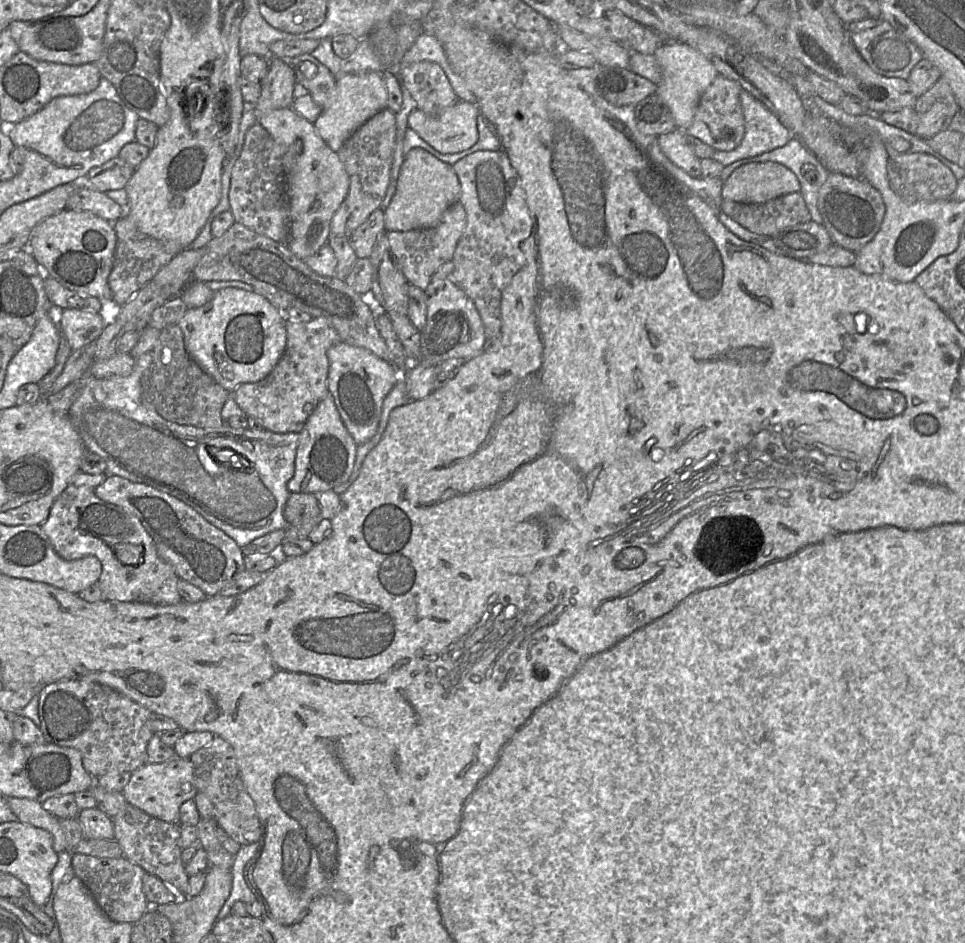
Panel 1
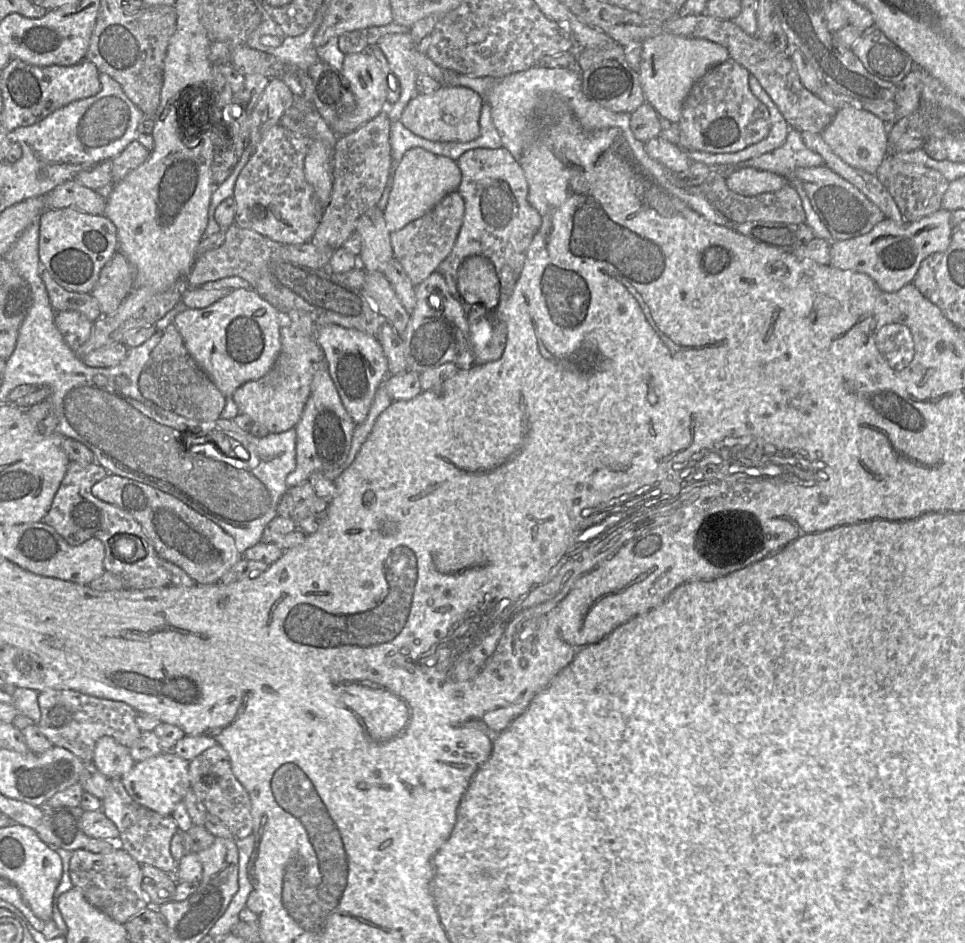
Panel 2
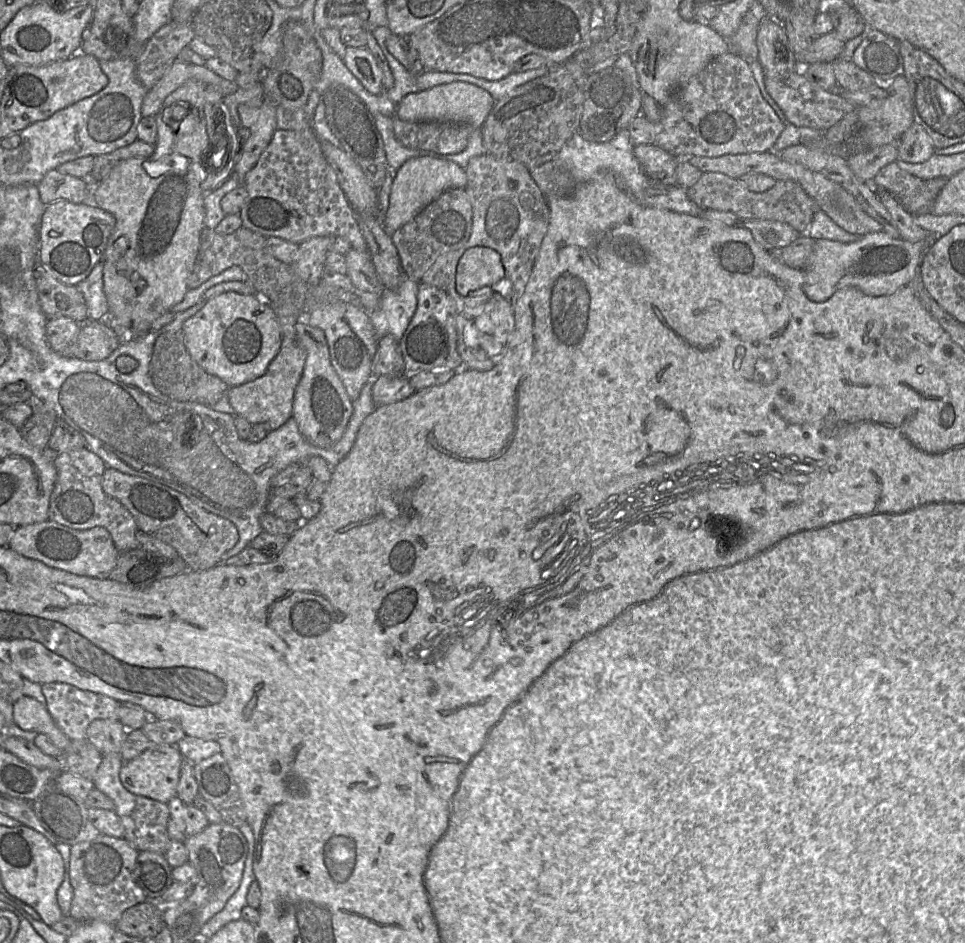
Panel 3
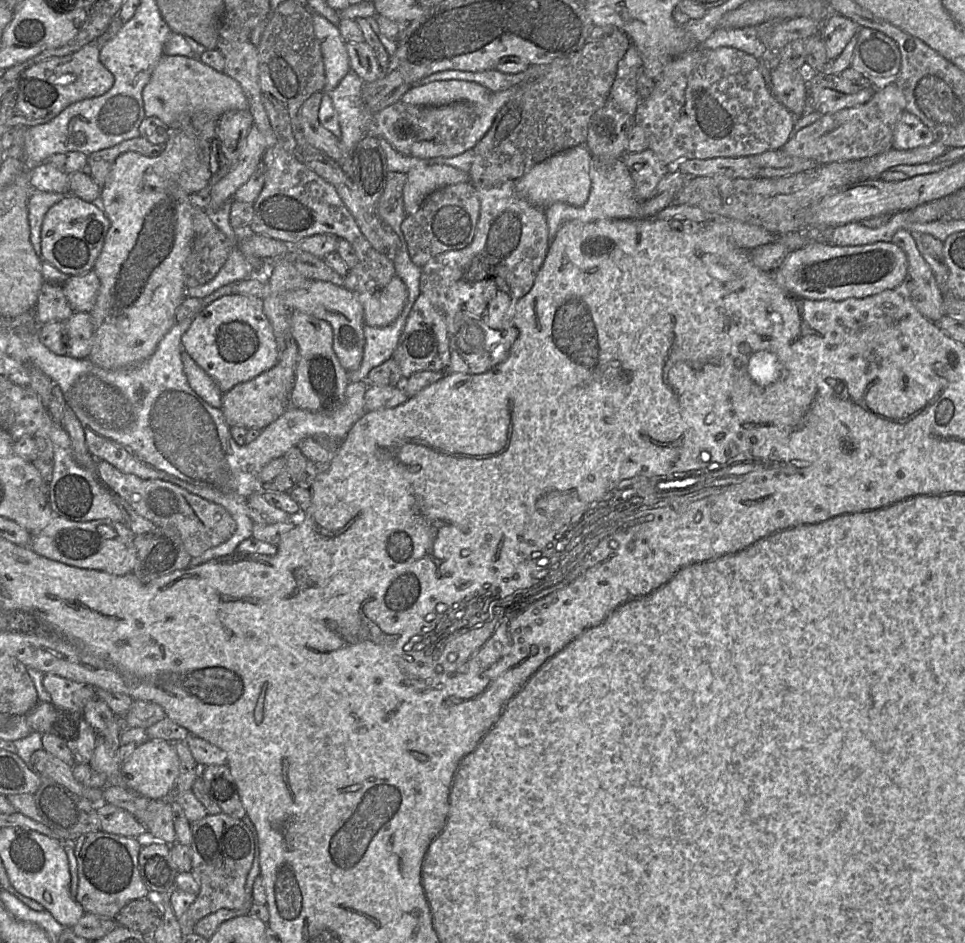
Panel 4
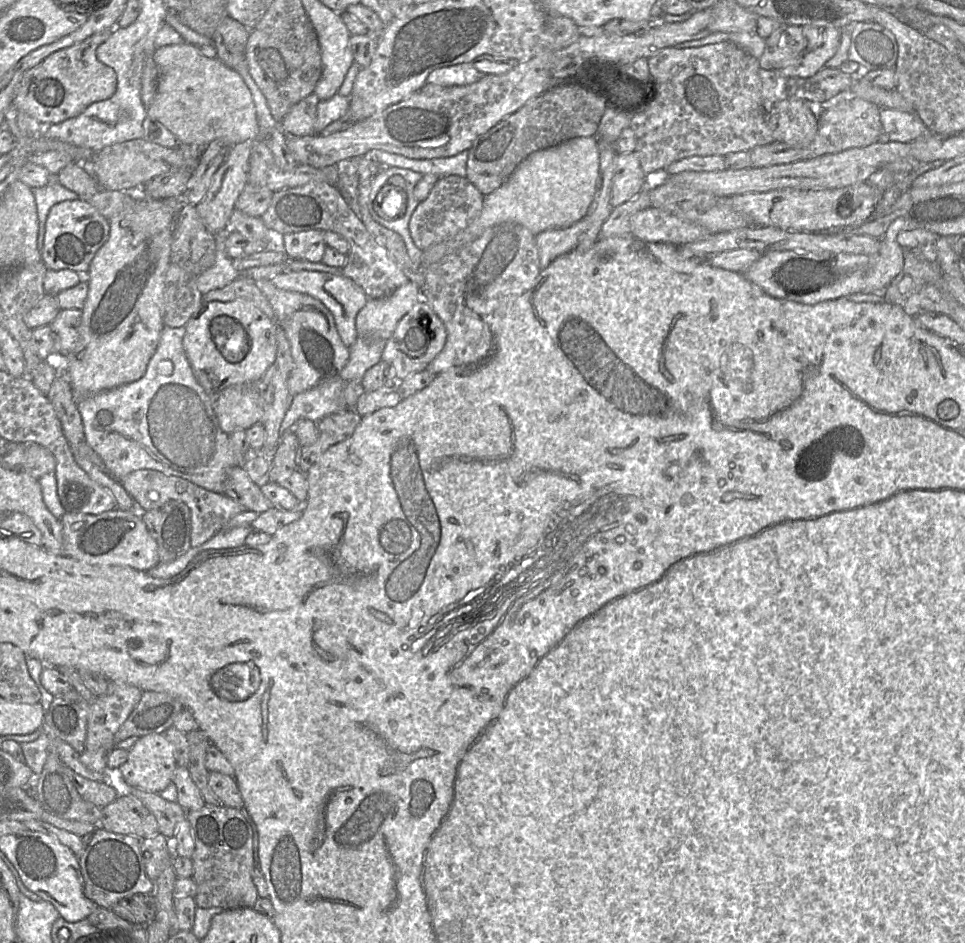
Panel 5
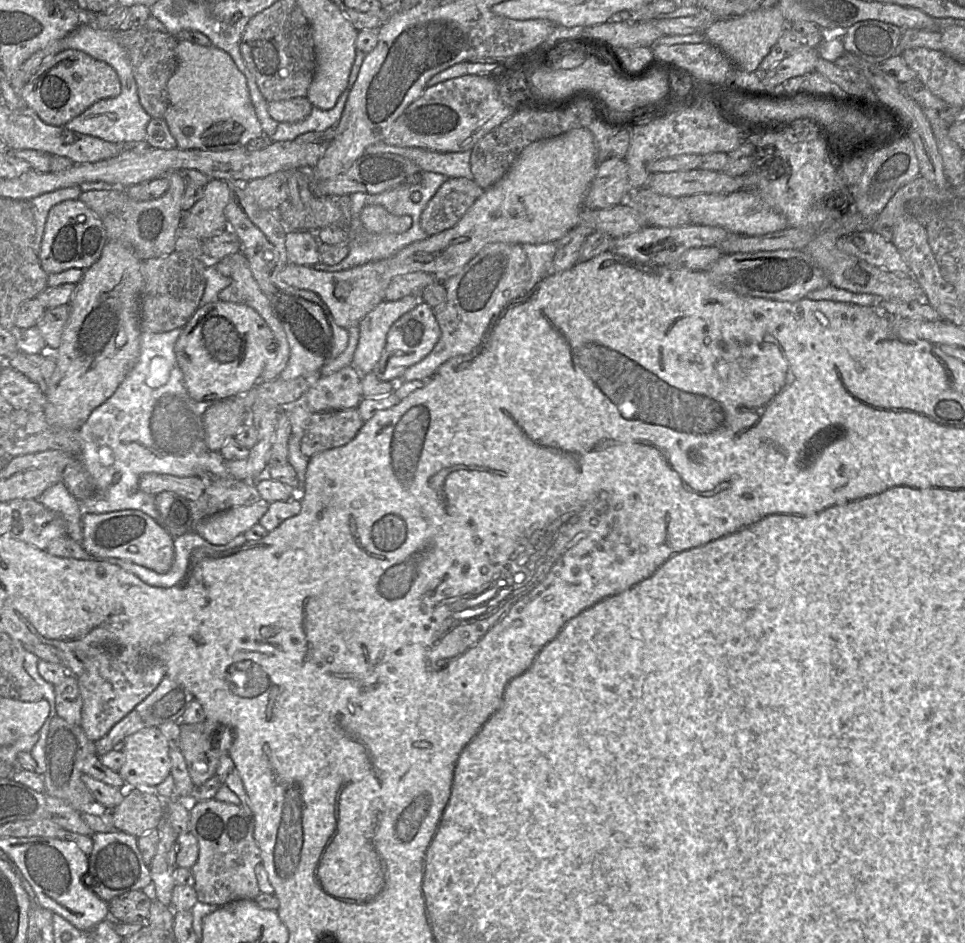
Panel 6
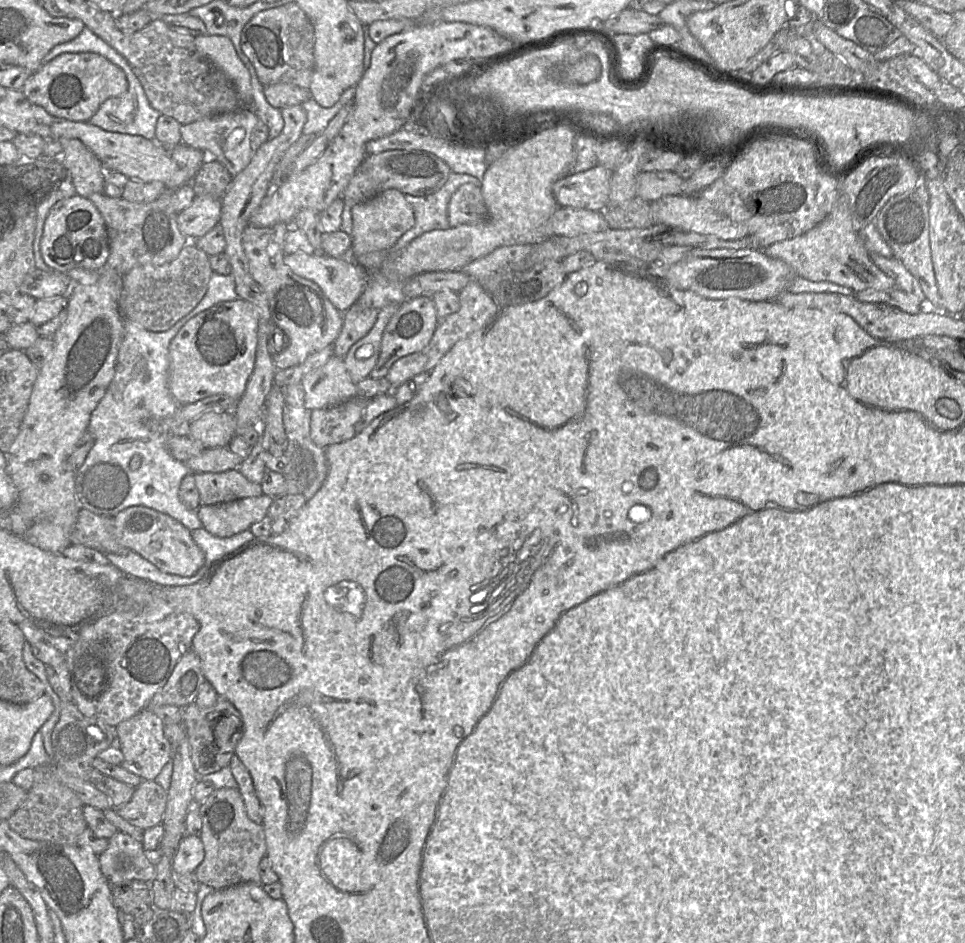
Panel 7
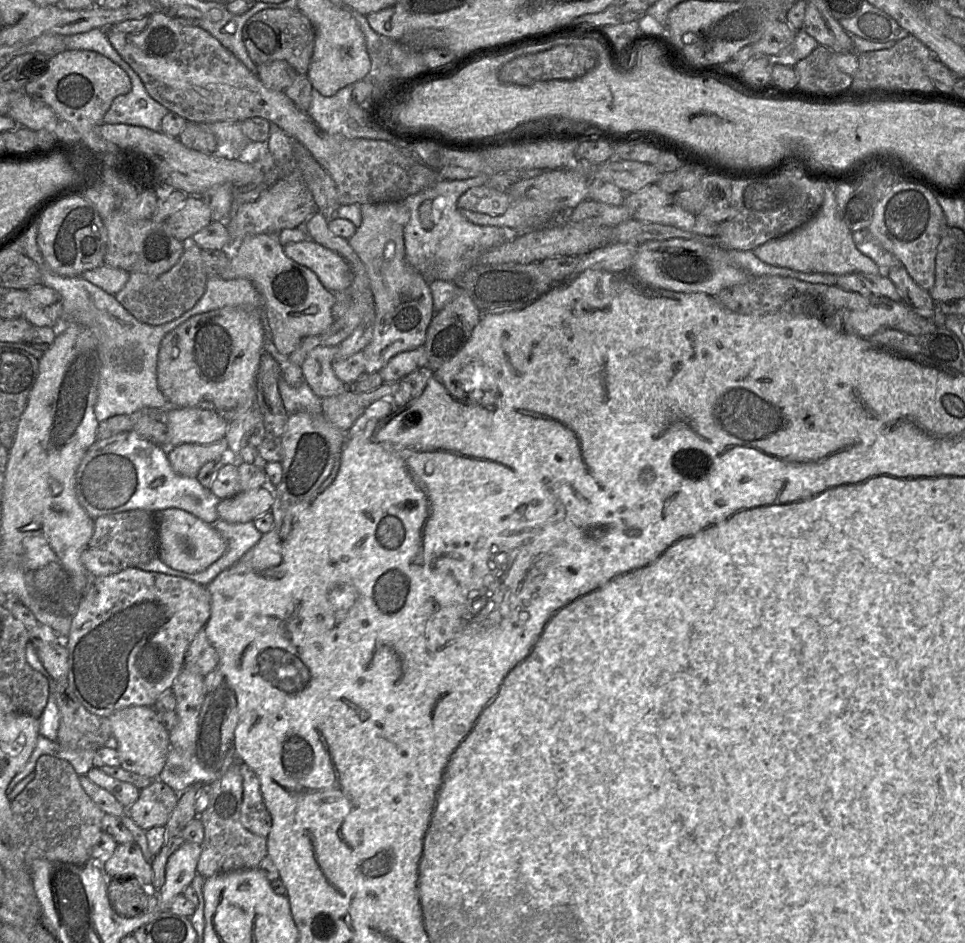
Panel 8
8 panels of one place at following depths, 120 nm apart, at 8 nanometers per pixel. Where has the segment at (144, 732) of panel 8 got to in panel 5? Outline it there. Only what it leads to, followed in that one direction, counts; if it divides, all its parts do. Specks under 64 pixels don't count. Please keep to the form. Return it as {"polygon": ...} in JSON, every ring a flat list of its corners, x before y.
{"polygon":[[162,733,138,738,128,751,127,761,119,769,129,786,145,792,160,793,173,782,173,775,177,766,173,746]]}

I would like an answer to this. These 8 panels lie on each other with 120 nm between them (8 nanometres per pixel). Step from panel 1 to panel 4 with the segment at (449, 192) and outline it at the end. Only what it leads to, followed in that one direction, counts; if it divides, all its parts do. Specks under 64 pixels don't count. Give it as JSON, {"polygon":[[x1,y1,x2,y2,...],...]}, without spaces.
{"polygon":[[445,164,414,167,406,173,403,186,403,205,407,215,414,214,424,199,447,185,469,182,469,173]]}

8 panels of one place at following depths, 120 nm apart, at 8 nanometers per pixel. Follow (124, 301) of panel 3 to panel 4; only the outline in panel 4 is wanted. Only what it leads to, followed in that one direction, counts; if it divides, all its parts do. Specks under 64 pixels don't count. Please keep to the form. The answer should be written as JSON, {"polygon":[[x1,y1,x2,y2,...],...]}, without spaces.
{"polygon":[[190,117,186,125,170,125,168,127,170,129,177,130,170,131,169,139,164,144,165,148,160,156,150,158,137,152,126,152,122,154,116,159,105,181,105,184,101,187,99,205,102,207,104,213,110,221,110,228,106,235,102,251,97,258,93,269,99,278,100,287,94,308,89,313,93,322,94,329,92,337,92,347,88,359,96,366,106,370,116,370,132,367,148,359,154,353,158,343,163,338,163,336,175,324,176,311,186,297,186,286,184,283,183,268,191,252,194,240,192,218,196,203,193,197,179,185,179,174,184,168,192,168,196,161,199,161,197,159,199,140,196,133,192,130]]}

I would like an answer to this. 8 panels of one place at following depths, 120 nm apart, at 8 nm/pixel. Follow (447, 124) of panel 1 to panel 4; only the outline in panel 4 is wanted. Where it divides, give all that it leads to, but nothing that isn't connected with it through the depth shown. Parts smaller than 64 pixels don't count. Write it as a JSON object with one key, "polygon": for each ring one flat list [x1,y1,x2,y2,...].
{"polygon":[[443,80,412,85,400,101,416,106,441,106,454,102,486,104,492,95,486,87,472,81]]}

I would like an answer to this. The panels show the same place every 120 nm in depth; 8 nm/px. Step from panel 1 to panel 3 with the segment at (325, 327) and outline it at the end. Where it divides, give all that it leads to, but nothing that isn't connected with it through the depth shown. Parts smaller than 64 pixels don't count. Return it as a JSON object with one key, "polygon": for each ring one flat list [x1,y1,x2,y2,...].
{"polygon":[[282,337,280,350,265,373,249,382,227,389,227,396,235,414,244,417,251,425,259,425,267,432,283,425,293,415,293,398,301,378,306,353,295,339]]}

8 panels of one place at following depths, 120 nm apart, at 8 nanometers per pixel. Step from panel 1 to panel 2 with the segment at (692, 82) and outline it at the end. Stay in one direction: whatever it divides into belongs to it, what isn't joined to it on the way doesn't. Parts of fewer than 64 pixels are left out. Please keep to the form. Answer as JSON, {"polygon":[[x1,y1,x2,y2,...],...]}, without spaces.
{"polygon":[[663,33,644,40,641,43,641,61,637,72,646,102,660,117,678,123,683,103,692,86,711,68,728,59,727,48,706,39]]}

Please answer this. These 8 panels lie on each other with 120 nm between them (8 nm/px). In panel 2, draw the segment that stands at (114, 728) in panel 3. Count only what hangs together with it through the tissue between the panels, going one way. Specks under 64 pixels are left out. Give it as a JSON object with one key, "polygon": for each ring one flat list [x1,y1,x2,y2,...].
{"polygon":[[111,736,100,737,95,745,93,762,108,779,128,773,136,763,130,748,118,743]]}

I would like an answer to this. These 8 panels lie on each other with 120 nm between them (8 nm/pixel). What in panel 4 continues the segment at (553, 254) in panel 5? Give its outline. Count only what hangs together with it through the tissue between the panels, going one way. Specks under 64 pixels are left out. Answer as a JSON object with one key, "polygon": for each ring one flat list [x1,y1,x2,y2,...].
{"polygon":[[592,156,590,167,591,189,584,205,576,207,563,202,555,202,544,211,548,226,548,247,559,228,566,222,578,220,593,222,601,219,635,219,641,217,641,202,634,192,634,181,622,158,615,160,597,159]]}

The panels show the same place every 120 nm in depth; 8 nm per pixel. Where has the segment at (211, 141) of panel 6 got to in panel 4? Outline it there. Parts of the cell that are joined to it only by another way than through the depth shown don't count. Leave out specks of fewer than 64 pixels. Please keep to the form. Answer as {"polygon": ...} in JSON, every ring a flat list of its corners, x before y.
{"polygon":[[164,54,142,96,145,118,157,117,167,126,186,125,189,117,200,111,220,117,229,111,248,109,248,101,240,84,224,72,204,64,200,57]]}

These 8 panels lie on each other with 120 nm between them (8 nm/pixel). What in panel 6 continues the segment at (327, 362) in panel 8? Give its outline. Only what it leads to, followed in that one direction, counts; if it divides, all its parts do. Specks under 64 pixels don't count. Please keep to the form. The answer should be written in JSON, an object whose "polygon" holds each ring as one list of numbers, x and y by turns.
{"polygon":[[353,366,322,376,305,393,304,402,311,412,357,408,363,398,361,378]]}

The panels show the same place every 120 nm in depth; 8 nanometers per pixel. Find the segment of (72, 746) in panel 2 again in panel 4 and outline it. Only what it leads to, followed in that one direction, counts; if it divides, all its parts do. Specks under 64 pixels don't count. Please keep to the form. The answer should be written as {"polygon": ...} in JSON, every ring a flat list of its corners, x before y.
{"polygon":[[45,674,43,687,56,709,83,713,86,704,97,697,94,687,54,674]]}

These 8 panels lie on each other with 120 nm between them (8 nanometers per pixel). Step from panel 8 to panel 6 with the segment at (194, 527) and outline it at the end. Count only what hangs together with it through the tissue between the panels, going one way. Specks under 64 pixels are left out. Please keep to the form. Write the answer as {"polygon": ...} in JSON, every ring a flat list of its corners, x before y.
{"polygon":[[140,510,84,513,81,518,82,547,95,559,119,558,158,573,170,570,174,561,174,538,157,520]]}

